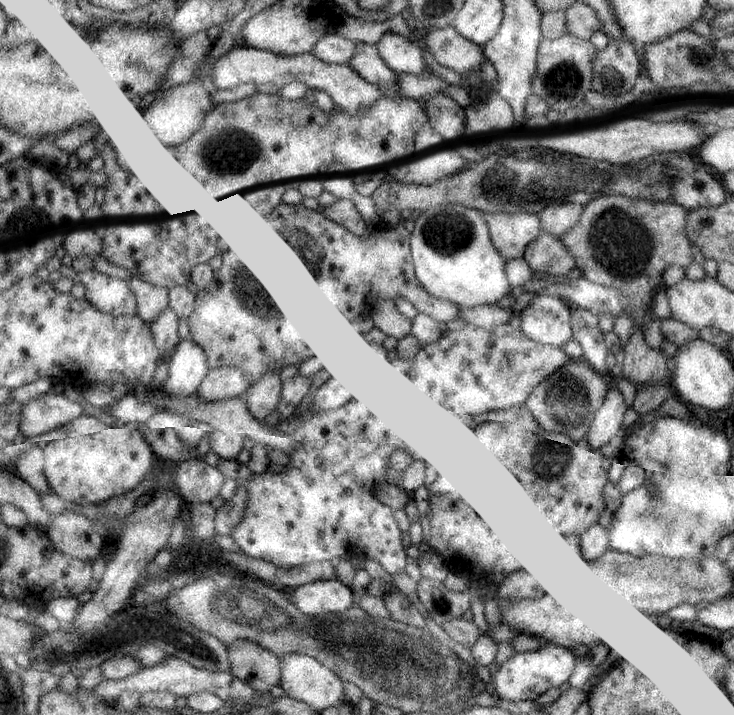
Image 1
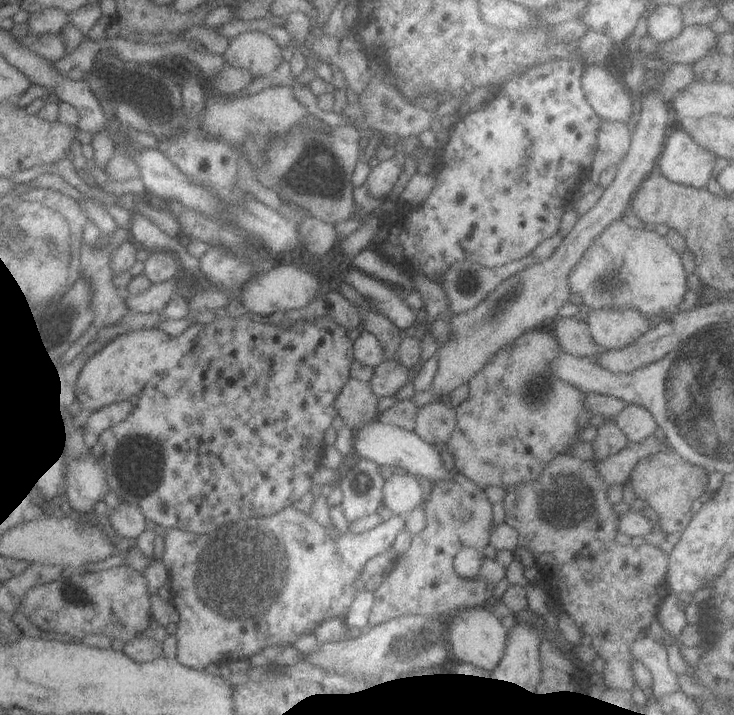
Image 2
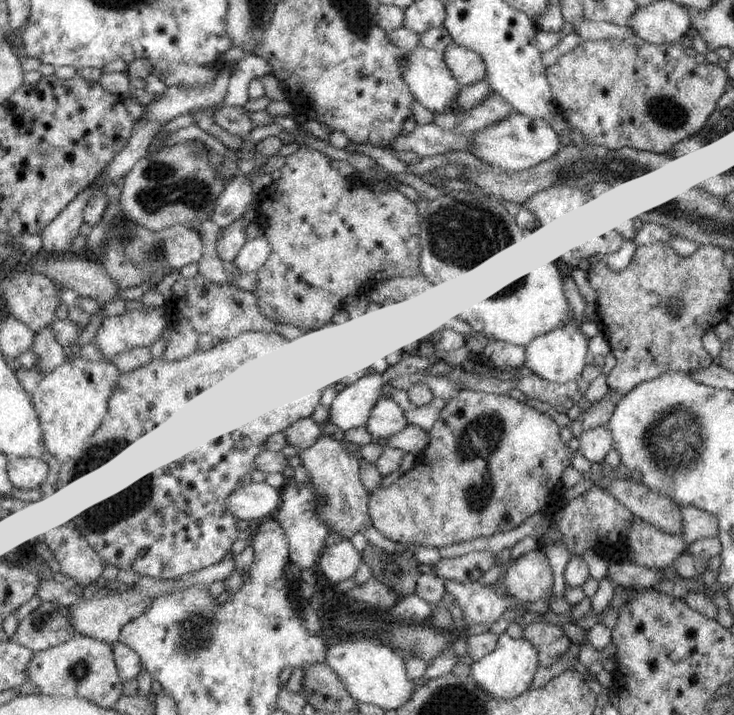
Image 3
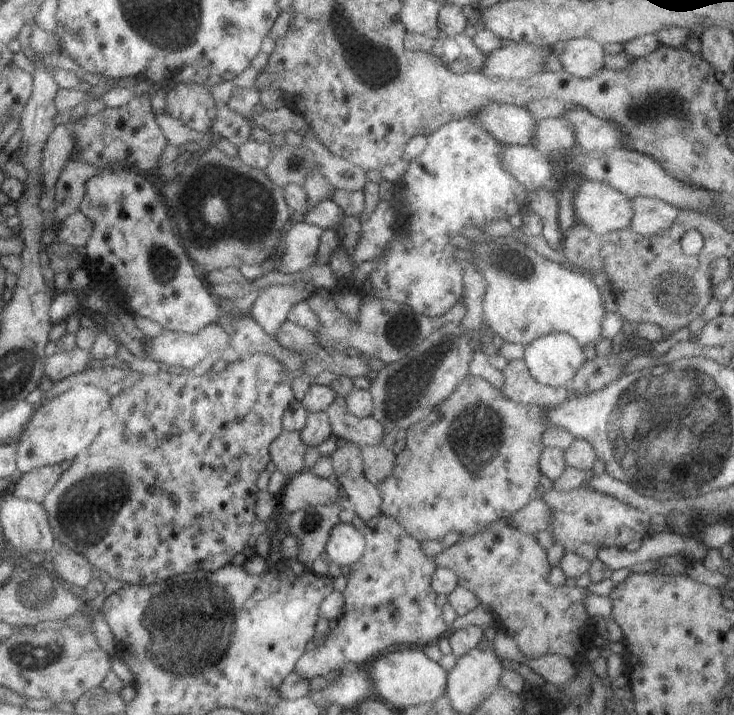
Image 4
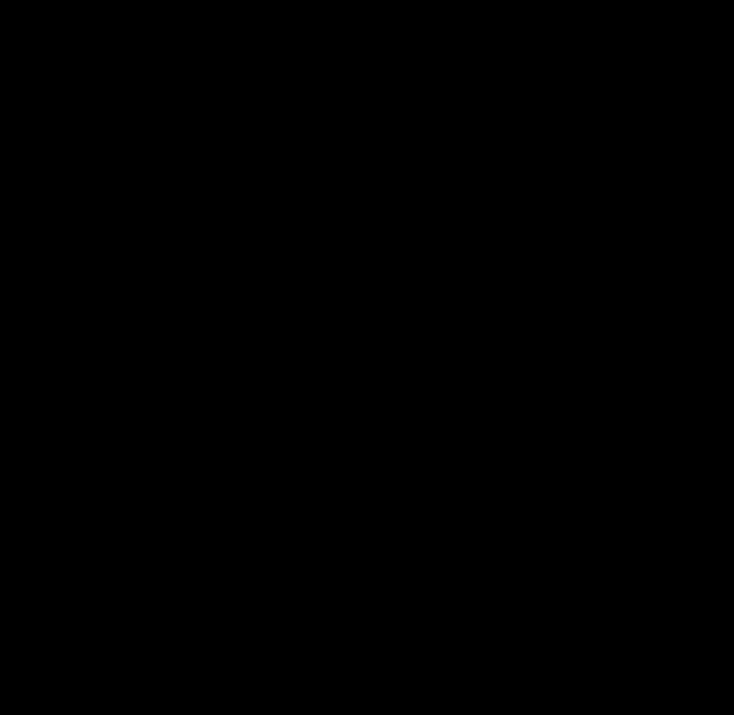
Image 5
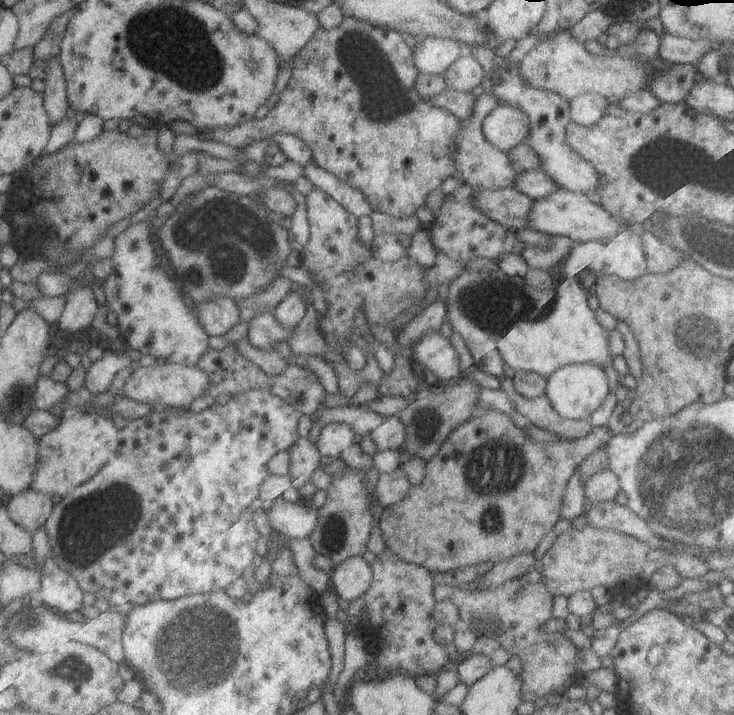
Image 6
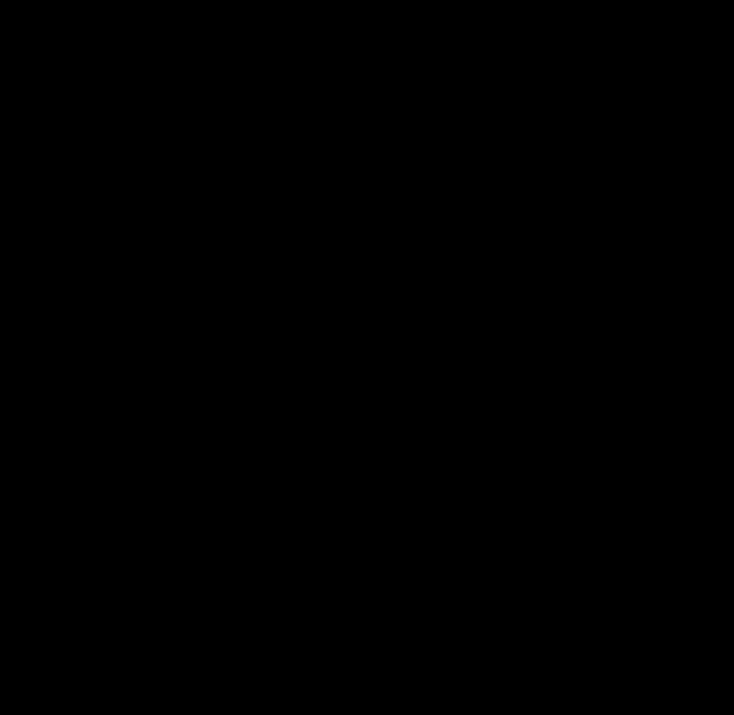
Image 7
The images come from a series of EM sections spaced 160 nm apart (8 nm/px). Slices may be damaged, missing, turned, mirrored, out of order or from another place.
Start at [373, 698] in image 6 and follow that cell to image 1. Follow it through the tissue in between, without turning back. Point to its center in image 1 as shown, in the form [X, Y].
[305, 678]

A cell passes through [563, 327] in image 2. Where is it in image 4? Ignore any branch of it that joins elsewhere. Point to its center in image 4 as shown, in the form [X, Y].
[517, 384]

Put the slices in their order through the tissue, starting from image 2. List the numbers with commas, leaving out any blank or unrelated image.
2, 4, 6, 3, 1

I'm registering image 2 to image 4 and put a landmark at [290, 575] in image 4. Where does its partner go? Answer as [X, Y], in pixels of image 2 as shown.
[345, 525]

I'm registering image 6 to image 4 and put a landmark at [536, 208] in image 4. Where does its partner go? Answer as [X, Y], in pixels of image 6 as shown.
[544, 262]

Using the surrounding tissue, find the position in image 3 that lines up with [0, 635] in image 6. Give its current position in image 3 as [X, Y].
[18, 621]

